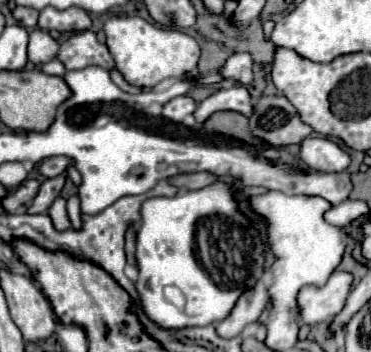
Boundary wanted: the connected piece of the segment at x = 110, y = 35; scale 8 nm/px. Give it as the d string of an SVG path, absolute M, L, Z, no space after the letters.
M113 16L103 26L105 44L123 78L139 88L153 88L165 78L183 78L197 72L197 42L179 30L163 30L139 16Z

